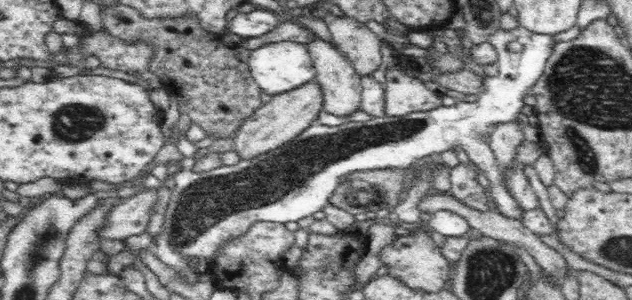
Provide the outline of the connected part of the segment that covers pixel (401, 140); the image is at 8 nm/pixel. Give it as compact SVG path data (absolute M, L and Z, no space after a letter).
M521 25L508 31L499 29L490 36L489 43L496 49L499 73L496 78L486 80L486 91L479 93L478 100L475 102L457 101L451 106L442 105L434 110L413 112L406 116L385 114L378 118L372 117L368 122L345 120L338 126L315 123L284 146L264 152L248 161L242 159L238 165L220 166L198 173L190 172L190 170L178 171L170 179L172 194L170 194L168 208L166 208L164 232L157 236L153 245L155 256L163 264L167 264L173 270L178 270L178 274L182 274L190 284L194 284L198 280L198 272L188 268L190 256L196 256L200 260L214 258L218 252L218 246L224 240L241 236L254 222L260 222L260 220L285 224L286 222L298 222L300 218L311 217L314 212L323 210L328 205L328 196L339 184L338 178L369 169L407 169L418 158L438 154L438 152L454 151L456 148L463 150L471 163L477 167L477 171L485 175L488 180L488 187L485 190L488 190L490 200L496 206L495 210L506 218L521 220L525 211L522 211L517 200L510 195L509 188L506 187L505 171L496 160L494 151L489 147L486 139L497 124L507 123L517 118L518 112L525 105L524 94L530 93L530 86L534 86L534 82L544 71L546 60L555 43L551 37L532 33Z

